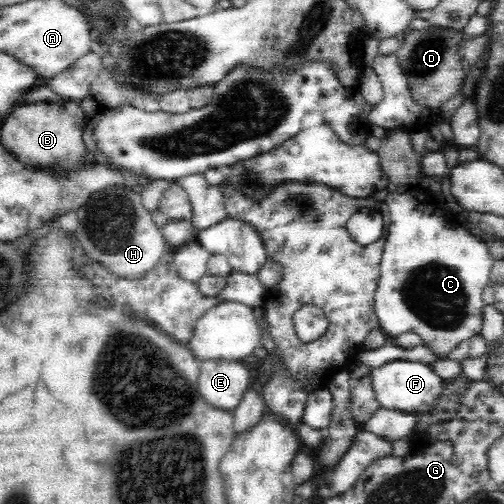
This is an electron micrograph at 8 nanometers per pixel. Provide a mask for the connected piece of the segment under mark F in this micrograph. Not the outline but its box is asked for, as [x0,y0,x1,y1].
[371,360,444,415]

